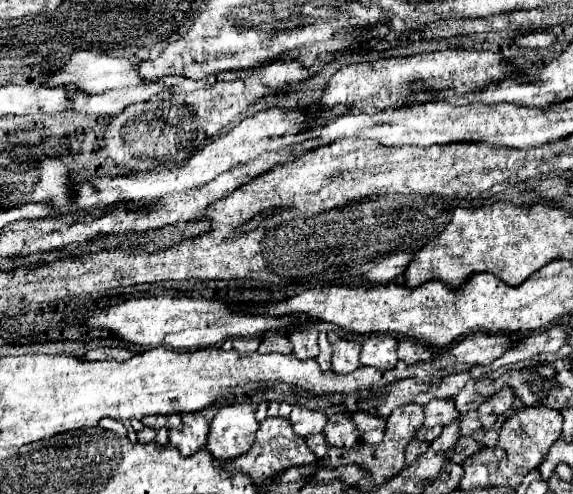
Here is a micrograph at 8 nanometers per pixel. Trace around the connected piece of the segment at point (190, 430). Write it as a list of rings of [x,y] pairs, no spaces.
[[[182,413],[182,421],[182,431],[170,431],[170,443],[176,445],[182,455],[188,457],[206,445],[210,425],[200,413]]]

